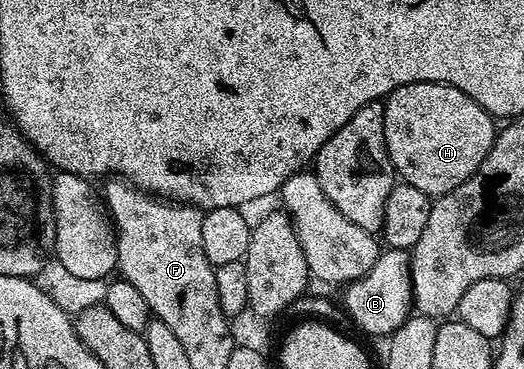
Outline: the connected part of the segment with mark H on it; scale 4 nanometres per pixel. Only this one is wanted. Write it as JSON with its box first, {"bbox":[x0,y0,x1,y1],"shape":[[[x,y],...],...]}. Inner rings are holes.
{"bbox":[383,81,497,199],"shape":[[[436,81],[397,87],[383,101],[385,143],[396,174],[434,199],[453,191],[481,167],[497,136],[497,121],[465,91]]]}

